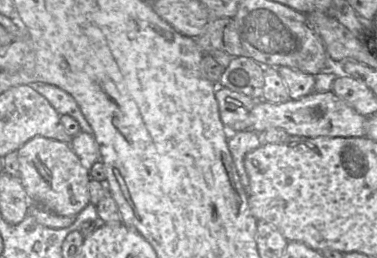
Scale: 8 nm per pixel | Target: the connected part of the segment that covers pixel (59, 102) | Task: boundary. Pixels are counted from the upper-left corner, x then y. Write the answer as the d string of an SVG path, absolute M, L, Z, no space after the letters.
M35 82L29 84L39 94L44 96L59 115L70 115L79 124L82 132L93 135L93 129L81 112L76 100L61 88L48 83Z

